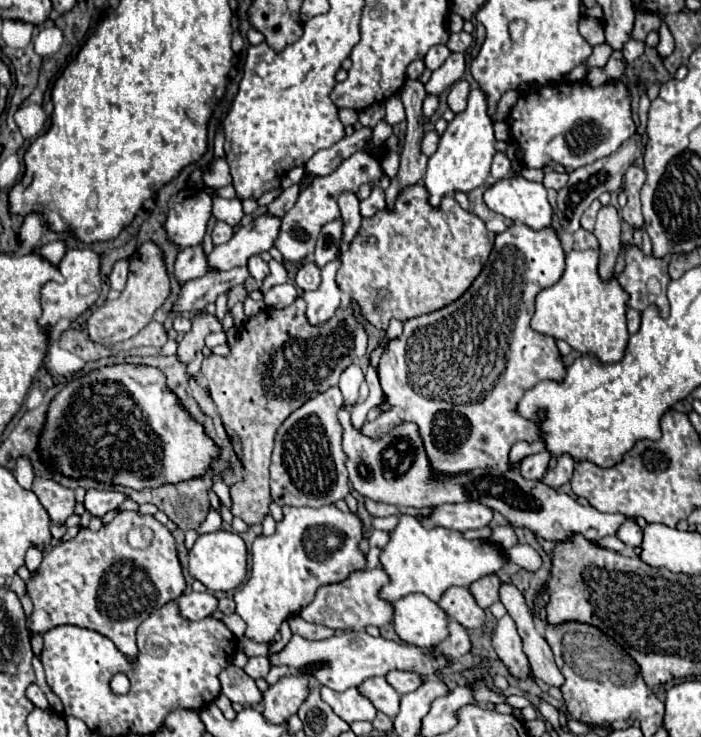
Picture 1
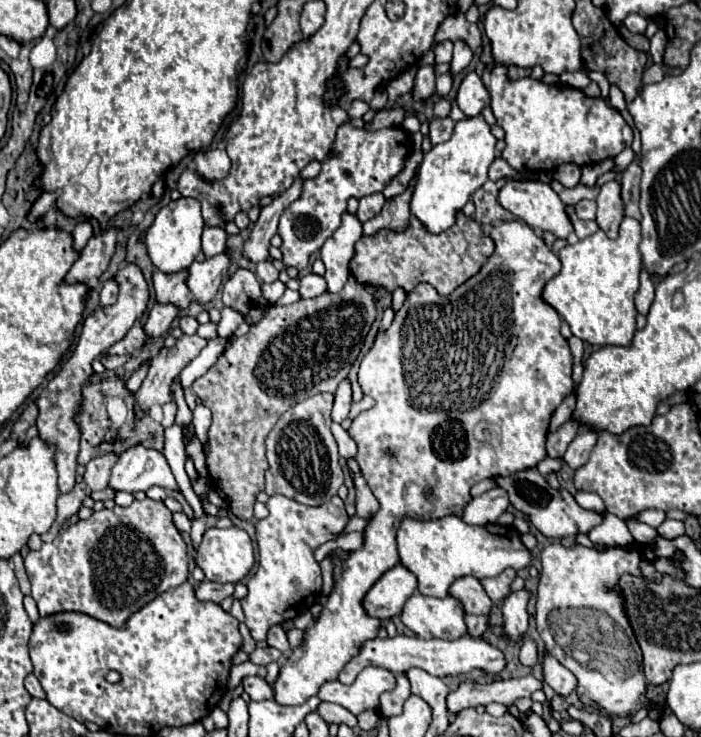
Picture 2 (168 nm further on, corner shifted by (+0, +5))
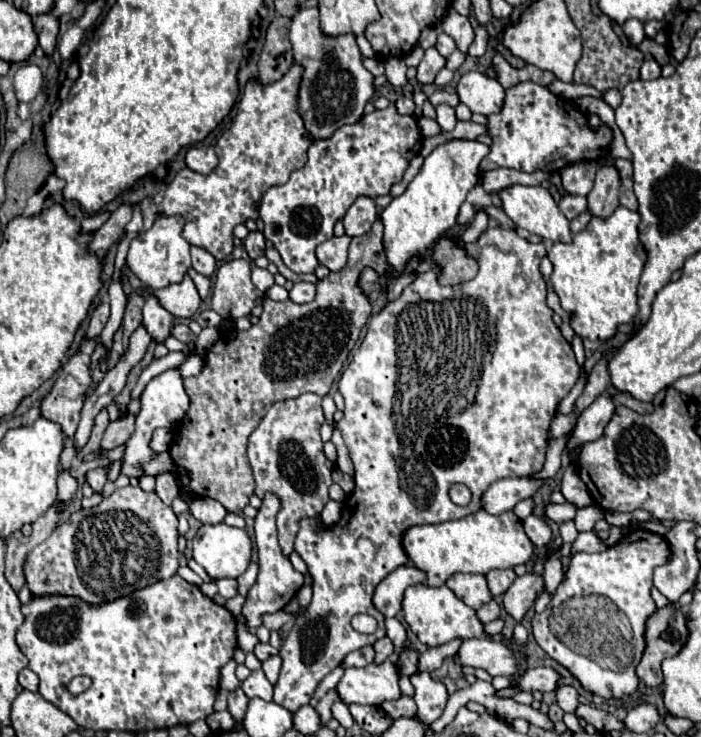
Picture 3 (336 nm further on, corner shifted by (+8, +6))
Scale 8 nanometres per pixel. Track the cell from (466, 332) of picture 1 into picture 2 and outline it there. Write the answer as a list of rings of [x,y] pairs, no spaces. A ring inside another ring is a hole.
[[[521,219],[491,227],[489,235],[495,241],[495,251],[475,277],[445,297],[439,297],[431,285],[419,283],[407,293],[391,327],[377,335],[375,345],[361,361],[359,383],[363,393],[375,399],[375,407],[353,419],[349,435],[359,445],[357,463],[381,509],[365,529],[363,549],[351,553],[347,561],[335,563],[335,585],[317,623],[305,629],[303,643],[293,649],[273,683],[273,695],[279,705],[301,705],[317,695],[325,681],[337,679],[345,663],[357,655],[363,641],[377,637],[381,621],[371,619],[363,611],[361,599],[387,569],[399,563],[395,535],[405,517],[437,519],[451,513],[461,515],[465,503],[471,499],[469,489],[475,483],[491,475],[513,475],[515,471],[535,467],[547,457],[545,437],[549,417],[573,391],[573,355],[559,333],[561,317],[541,301],[541,291],[561,271],[561,261]],[[389,449],[393,455],[387,453]]]

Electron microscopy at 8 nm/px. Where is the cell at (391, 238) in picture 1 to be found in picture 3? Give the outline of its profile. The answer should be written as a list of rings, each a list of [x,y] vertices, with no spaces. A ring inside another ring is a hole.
[[[439,238],[435,242],[435,250],[431,258],[439,264],[441,268],[439,282],[445,286],[467,282],[477,274],[477,260],[469,258],[463,248],[455,246],[453,240]]]

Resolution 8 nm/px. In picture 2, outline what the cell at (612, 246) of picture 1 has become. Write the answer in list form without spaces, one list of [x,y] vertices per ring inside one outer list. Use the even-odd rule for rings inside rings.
[[[609,181],[601,187],[601,193],[597,197],[597,225],[601,231],[607,233],[609,239],[617,237],[619,225],[625,217],[619,191],[621,187],[615,181]]]

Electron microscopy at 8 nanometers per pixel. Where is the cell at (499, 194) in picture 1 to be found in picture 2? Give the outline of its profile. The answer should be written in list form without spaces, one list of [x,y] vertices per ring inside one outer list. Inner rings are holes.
[[[519,179],[519,181],[509,181],[497,195],[497,201],[503,209],[511,211],[515,217],[523,219],[529,227],[533,227],[535,231],[551,231],[555,233],[557,237],[561,239],[567,239],[571,233],[573,233],[573,225],[571,221],[567,219],[567,213],[565,213],[565,207],[559,199],[559,195],[547,185],[547,183],[541,183],[541,181],[535,181],[535,179]]]

